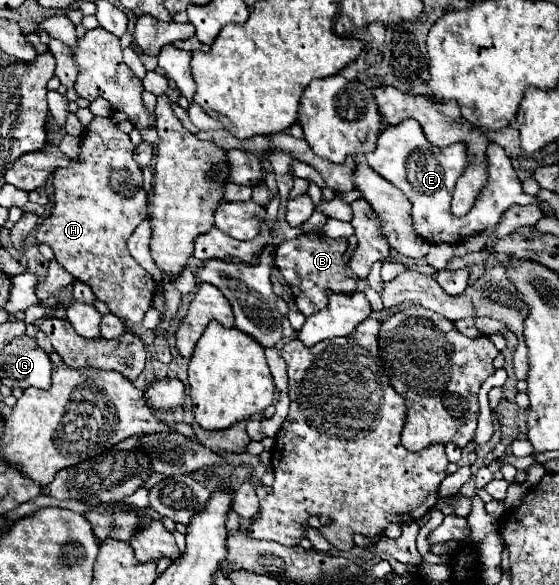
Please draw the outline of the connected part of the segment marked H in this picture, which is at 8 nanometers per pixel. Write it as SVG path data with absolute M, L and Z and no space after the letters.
M96 116L82 136L80 160L70 162L66 168L54 172L54 208L52 214L38 228L38 242L52 246L56 260L80 282L88 284L98 300L108 304L110 312L128 322L142 322L154 298L152 276L128 254L126 242L134 228L148 216L148 198L144 190L142 170L134 162L134 144L128 134L114 128L110 118Z

